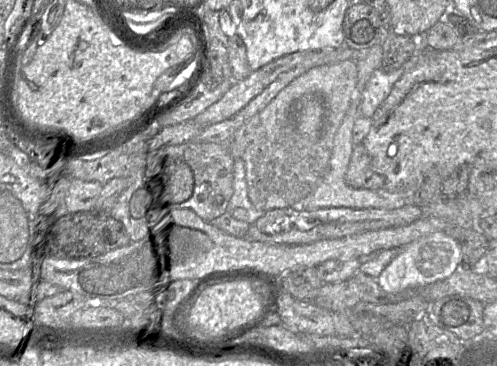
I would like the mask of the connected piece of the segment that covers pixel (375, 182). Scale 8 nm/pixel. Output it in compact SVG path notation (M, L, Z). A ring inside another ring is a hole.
M362 142L354 146L345 180L353 188L380 190L384 186L384 177L372 170L371 156Z

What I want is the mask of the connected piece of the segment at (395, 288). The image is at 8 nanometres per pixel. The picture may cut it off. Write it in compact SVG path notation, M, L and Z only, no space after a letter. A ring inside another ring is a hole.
M444 231L423 236L401 248L400 253L377 277L379 286L387 293L395 294L412 287L421 287L448 278L463 263L458 241Z

